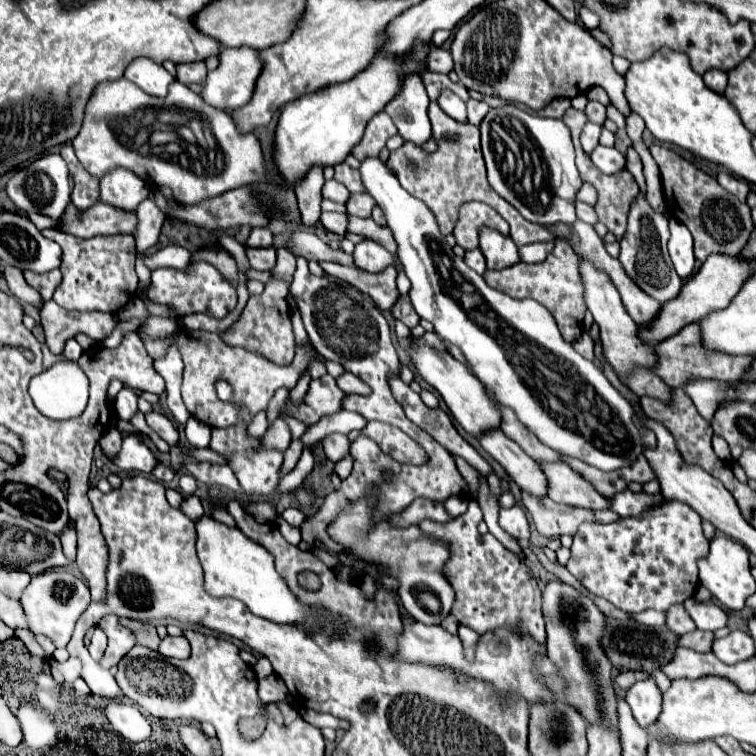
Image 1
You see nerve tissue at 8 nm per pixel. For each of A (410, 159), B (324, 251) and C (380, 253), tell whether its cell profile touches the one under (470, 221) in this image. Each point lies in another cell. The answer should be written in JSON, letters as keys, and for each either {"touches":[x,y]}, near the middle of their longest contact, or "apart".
{"A":{"touches":[488,205]},"B":"apart","C":"apart"}

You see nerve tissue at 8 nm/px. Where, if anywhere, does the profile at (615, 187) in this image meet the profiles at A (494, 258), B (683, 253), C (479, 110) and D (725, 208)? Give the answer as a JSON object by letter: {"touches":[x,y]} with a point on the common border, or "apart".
{"A":"apart","B":"apart","C":"apart","D":"apart"}

